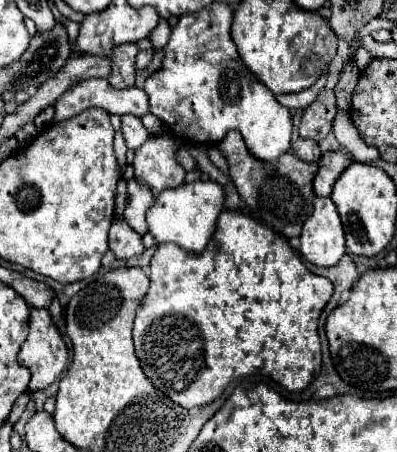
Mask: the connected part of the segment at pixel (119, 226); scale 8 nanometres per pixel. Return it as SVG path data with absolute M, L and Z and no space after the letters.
M117 217L109 229L109 249L117 259L129 259L143 251L141 235L133 231L121 217Z

